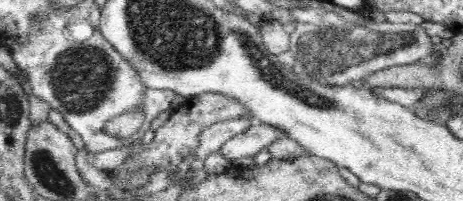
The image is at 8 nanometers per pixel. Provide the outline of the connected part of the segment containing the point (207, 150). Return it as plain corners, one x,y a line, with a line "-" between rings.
242,116
242,118
228,118
222,122
216,122
208,126
200,134
199,150
195,153
196,159
204,161
212,153
220,153
221,146
224,142
234,138
236,135
250,131
254,120

